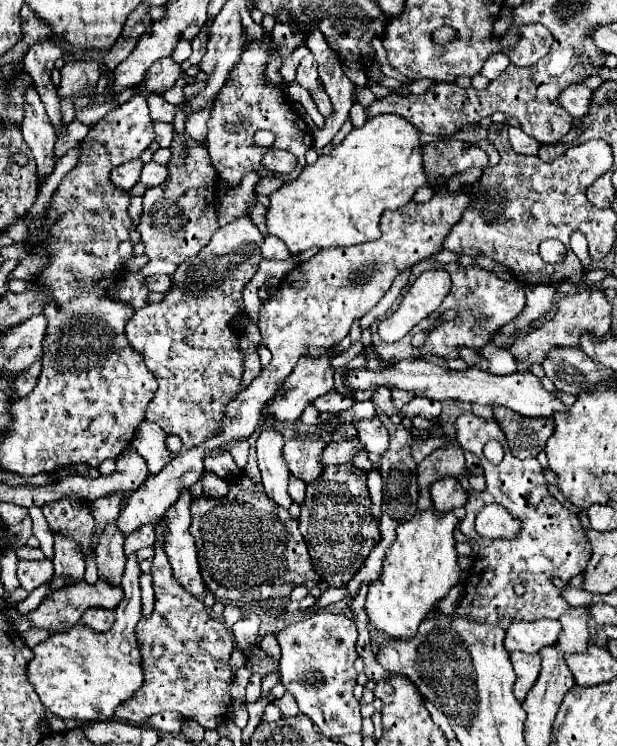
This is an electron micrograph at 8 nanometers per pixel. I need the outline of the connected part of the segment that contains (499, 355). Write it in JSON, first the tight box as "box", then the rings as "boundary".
{"box":[488,345,518,375],"boundary":[[[488,345],[488,361],[490,361],[490,367],[488,371],[492,375],[510,375],[510,373],[516,373],[518,367],[516,367],[516,361],[514,357],[510,355],[510,351],[504,351],[496,345]]]}

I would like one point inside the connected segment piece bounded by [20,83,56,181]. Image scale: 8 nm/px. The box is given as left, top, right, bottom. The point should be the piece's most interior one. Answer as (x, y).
(38, 132)

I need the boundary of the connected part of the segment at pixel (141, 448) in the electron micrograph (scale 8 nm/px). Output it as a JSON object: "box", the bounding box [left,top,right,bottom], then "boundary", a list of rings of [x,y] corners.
{"box":[132,421,172,476],"boundary":[[[144,421],[132,439],[132,447],[146,459],[149,476],[156,475],[172,457],[172,453],[164,445],[166,433],[150,421]]]}

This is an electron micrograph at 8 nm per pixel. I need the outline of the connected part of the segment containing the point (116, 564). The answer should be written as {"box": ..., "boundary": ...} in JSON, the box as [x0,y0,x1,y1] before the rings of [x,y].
{"box":[96,521,126,585],"boundary":[[[114,521],[100,531],[100,541],[96,547],[98,575],[102,581],[108,581],[112,585],[120,585],[124,573],[124,537],[126,535],[114,525]]]}

